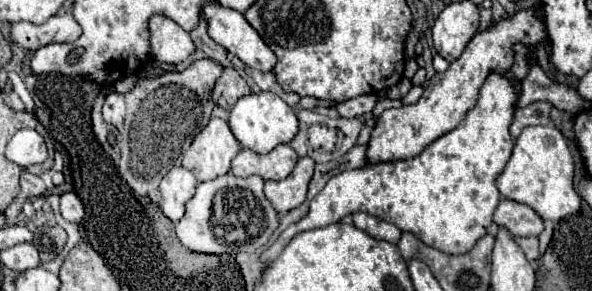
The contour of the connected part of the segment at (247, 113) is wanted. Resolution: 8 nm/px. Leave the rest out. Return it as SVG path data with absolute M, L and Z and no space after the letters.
M265 91L241 97L235 103L235 107L231 109L229 127L231 127L233 135L237 137L237 141L243 147L253 149L255 153L269 153L271 149L275 149L281 143L291 143L299 131L295 111L279 95L265 93Z

